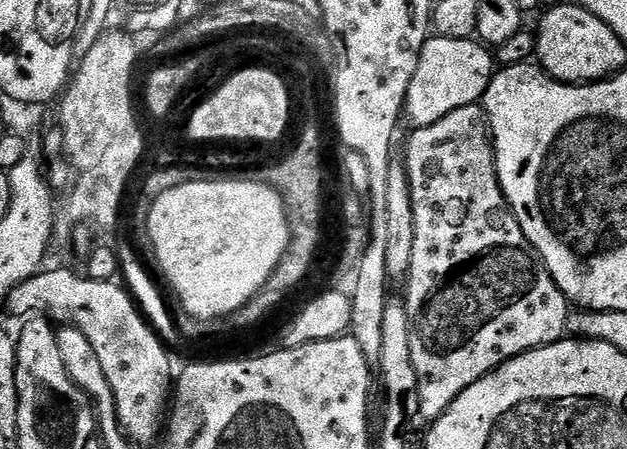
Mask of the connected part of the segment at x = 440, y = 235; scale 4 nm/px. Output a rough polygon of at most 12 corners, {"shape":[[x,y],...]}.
{"shape":[[482,105],[410,132],[421,415],[568,333]]}

